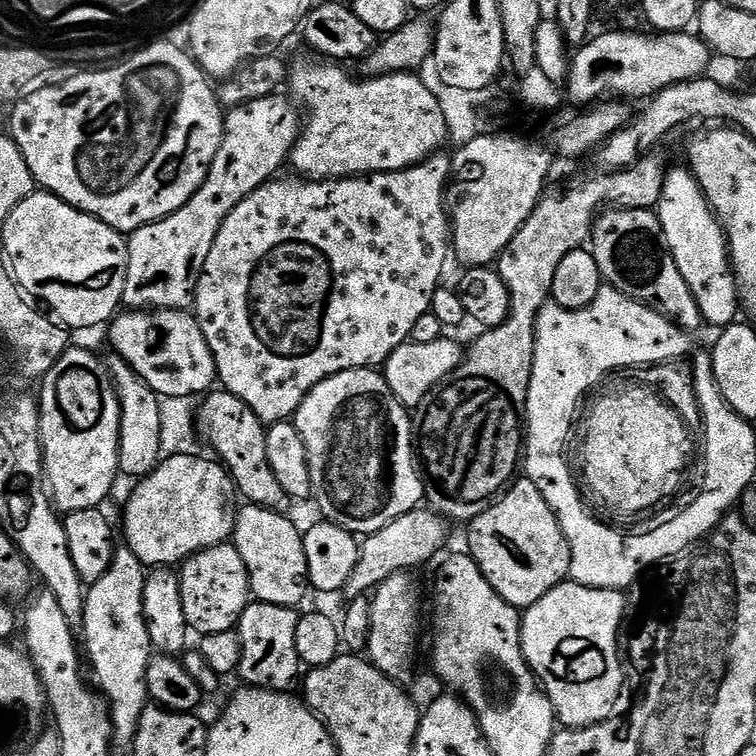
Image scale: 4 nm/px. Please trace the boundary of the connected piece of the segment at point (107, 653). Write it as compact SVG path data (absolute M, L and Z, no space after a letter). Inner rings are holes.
M120 546L113 551L106 574L87 589L84 598L82 644L86 649L87 663L88 660L92 663L92 672L100 683L99 691L112 714L112 747L116 750L131 749L138 722L150 704L148 684L144 679L154 649L143 618L145 579L143 562L127 546Z

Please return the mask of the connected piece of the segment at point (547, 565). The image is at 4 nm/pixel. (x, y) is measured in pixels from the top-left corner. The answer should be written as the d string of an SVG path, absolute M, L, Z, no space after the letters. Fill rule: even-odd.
M527 478L520 479L495 503L485 507L482 514L470 521L467 525L466 548L481 568L486 582L502 599L519 610L526 610L531 604L541 600L547 592L569 579L572 551L566 542L566 534L562 534L562 526L554 510L550 510L538 486L534 486L534 482Z

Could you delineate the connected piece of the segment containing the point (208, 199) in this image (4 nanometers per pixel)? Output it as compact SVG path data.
M277 94L258 98L249 104L231 109L224 118L224 137L218 146L218 154L214 154L214 162L208 167L202 186L174 214L162 218L153 224L147 224L131 233L128 242L128 269L126 270L126 286L124 287L123 307L128 310L161 310L174 308L184 310L193 303L196 295L196 282L204 270L206 254L210 254L210 246L214 246L214 238L218 238L218 230L222 222L254 190L268 183L277 175L283 164L289 163L292 147L300 136L302 116L296 113L297 105L287 95Z

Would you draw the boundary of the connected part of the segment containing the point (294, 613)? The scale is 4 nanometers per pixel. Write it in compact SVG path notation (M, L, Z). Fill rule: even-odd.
M259 602L249 603L238 625L242 642L238 676L244 679L243 683L247 687L265 688L271 692L288 692L296 680L296 675L298 680L302 672L296 641L300 617L301 613L295 608Z

